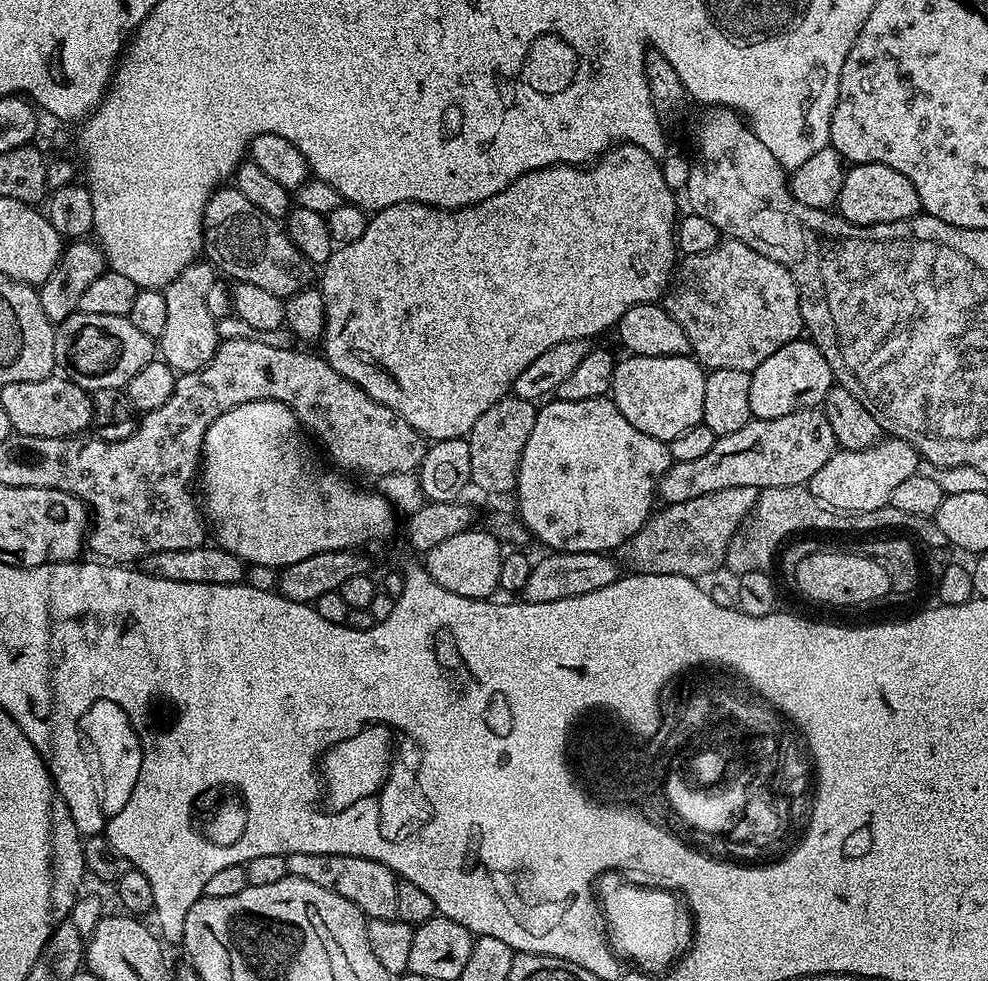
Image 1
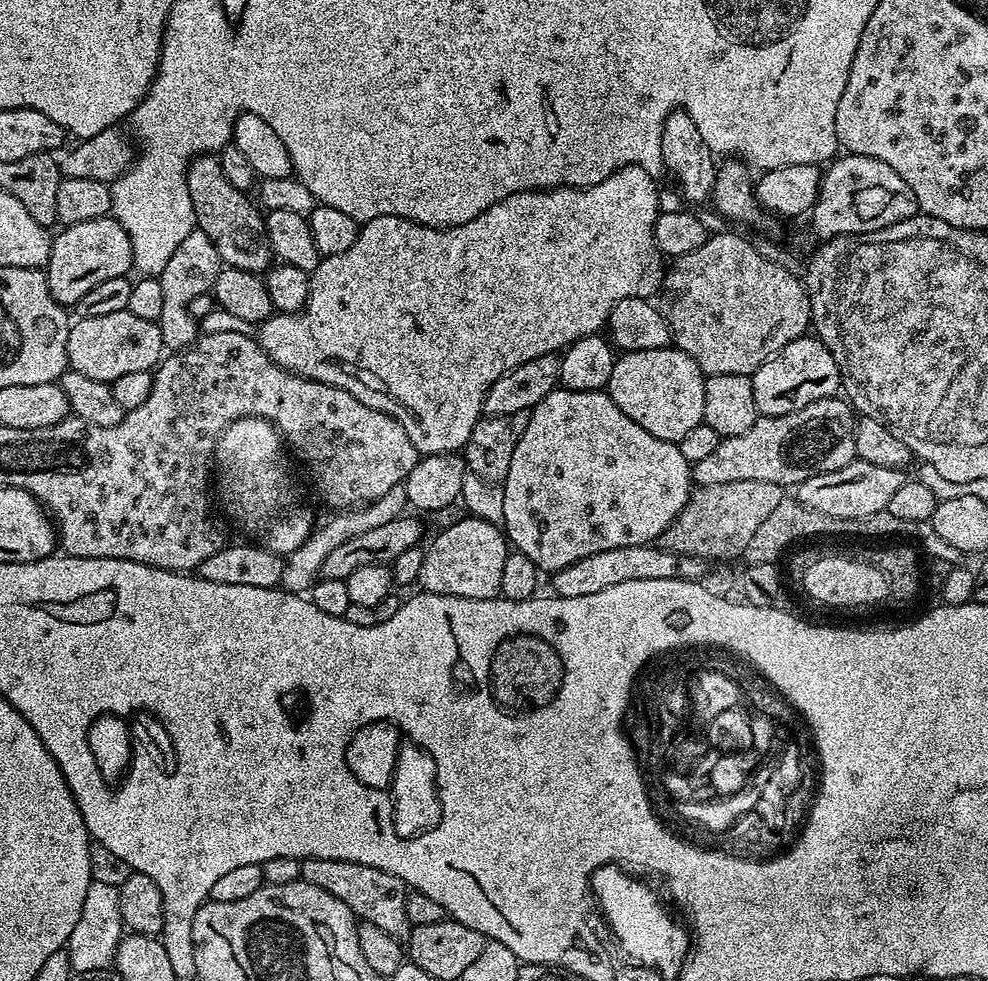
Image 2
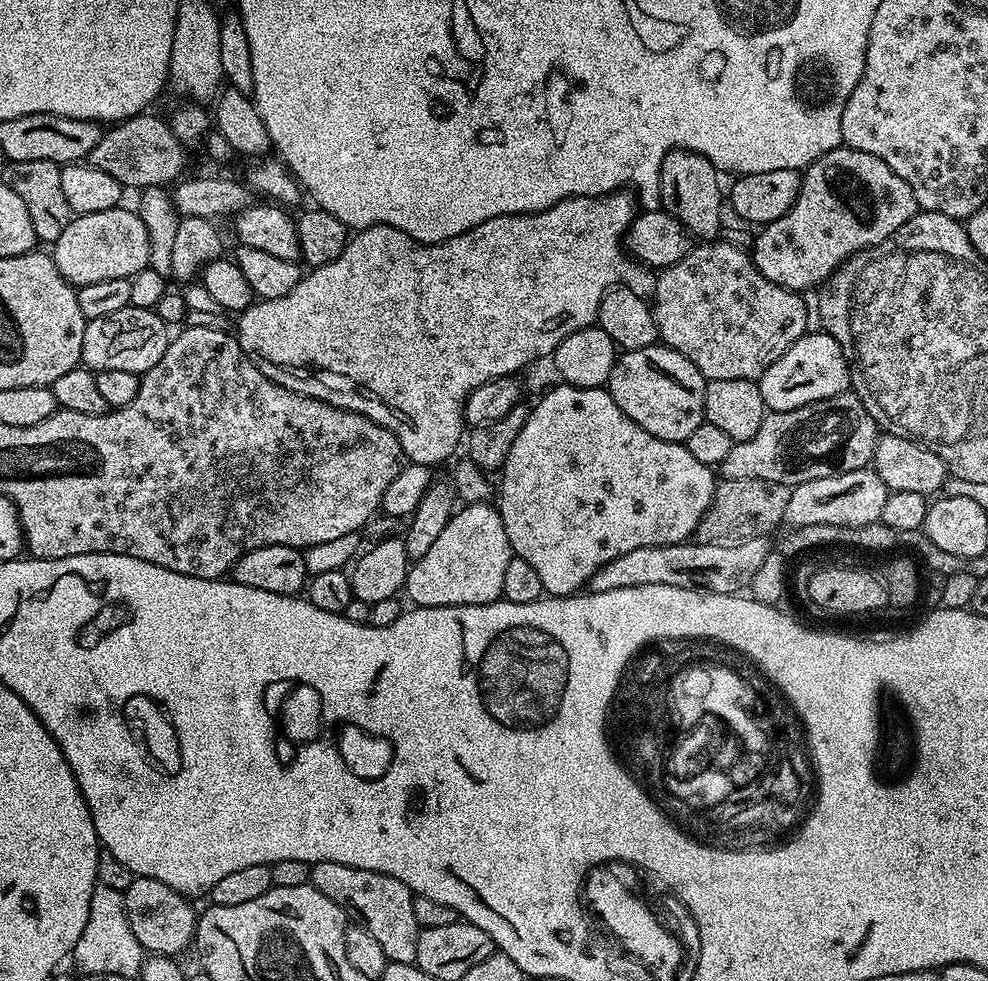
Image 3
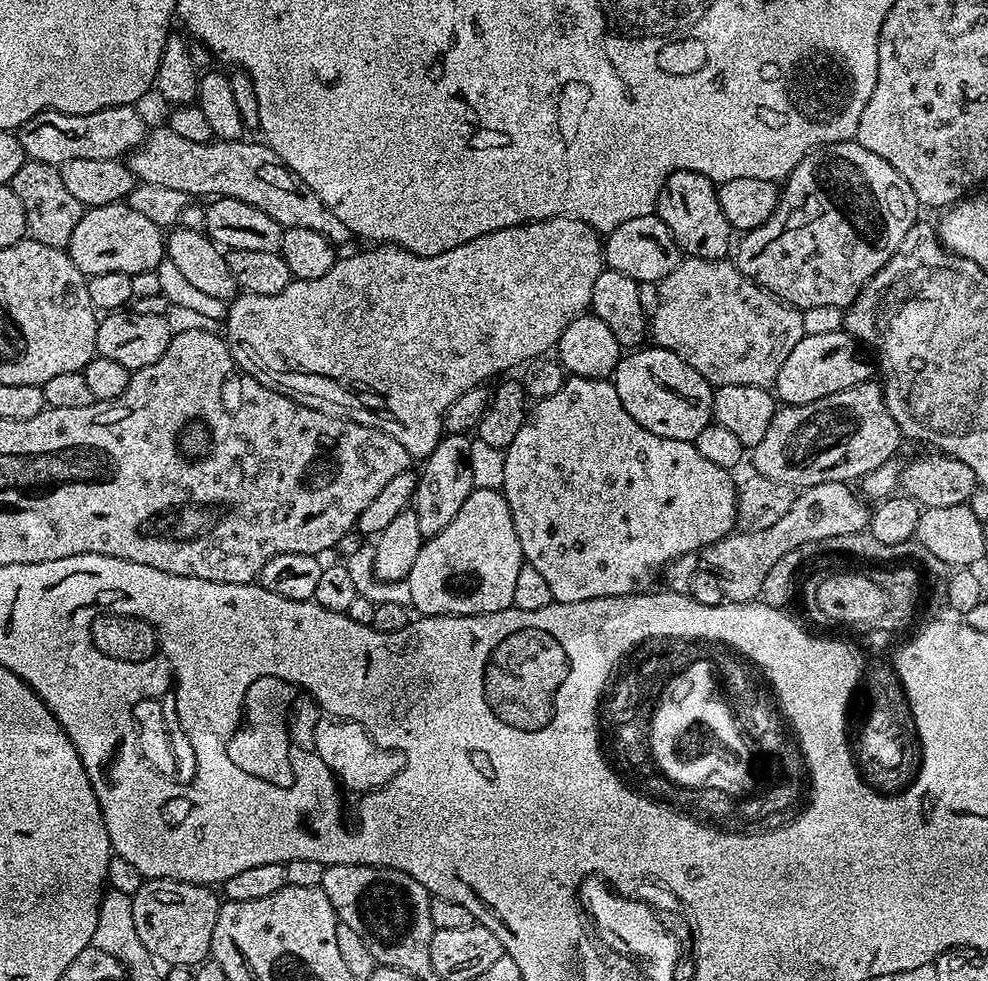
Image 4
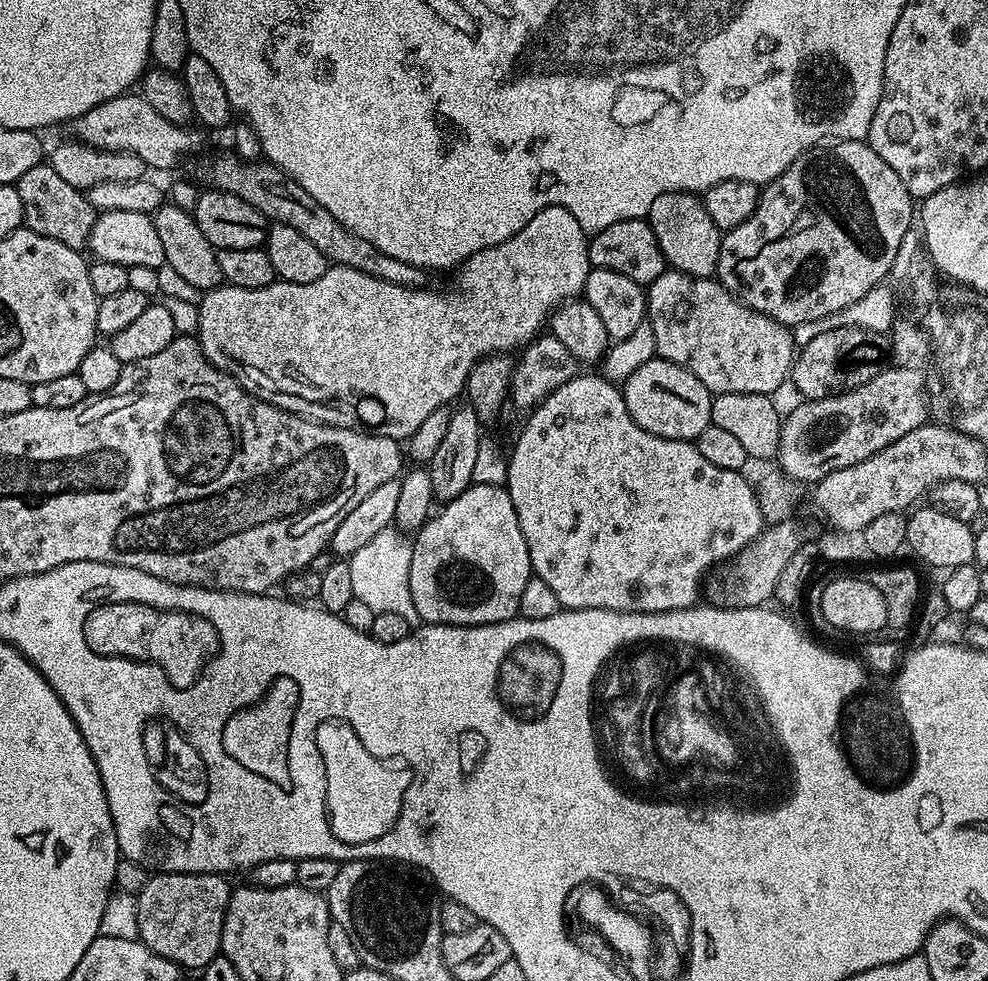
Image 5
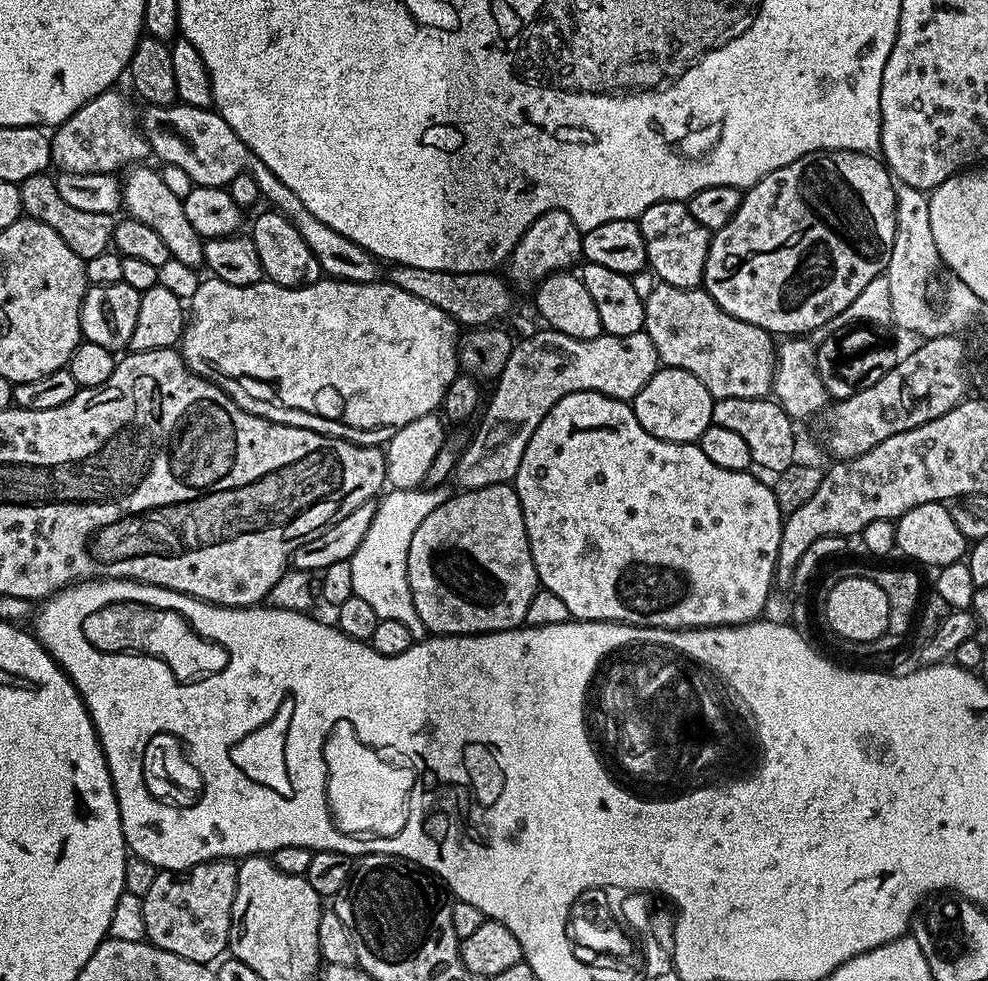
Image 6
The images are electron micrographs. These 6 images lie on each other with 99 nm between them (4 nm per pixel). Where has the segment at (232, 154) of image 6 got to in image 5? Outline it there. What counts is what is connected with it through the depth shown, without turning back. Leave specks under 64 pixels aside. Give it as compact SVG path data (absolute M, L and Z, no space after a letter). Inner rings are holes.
M132 95L115 96L94 106L94 110L86 110L86 114L71 121L71 135L80 143L100 148L104 152L133 152L152 170L172 168L179 160L186 159L191 152L196 152L203 146L203 131L195 132L192 126L175 124L162 118L162 114L157 114L154 106L150 106L143 95Z

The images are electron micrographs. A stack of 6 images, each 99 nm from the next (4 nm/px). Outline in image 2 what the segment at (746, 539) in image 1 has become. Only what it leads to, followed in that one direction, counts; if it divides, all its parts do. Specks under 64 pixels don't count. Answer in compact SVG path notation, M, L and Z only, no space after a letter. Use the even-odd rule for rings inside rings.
M785 498L774 509L774 514L770 514L770 518L766 518L766 522L762 522L762 526L758 526L758 531L754 534L754 538L750 538L750 546L746 546L743 559L748 564L776 564L779 561L779 556L795 540L804 540L807 536L824 536L827 533L841 533L844 536L892 536L888 538L907 538L909 541L919 545L921 549L924 547L934 559L941 560L944 566L956 566L962 560L962 553L954 550L954 546L950 546L950 542L943 540L938 534L938 530L934 530L931 520L926 522L905 522L902 518L894 518L894 514L890 514L886 510L878 514L870 514L865 520L843 520L842 518L834 518L830 514L822 514L813 508L807 508L795 498Z

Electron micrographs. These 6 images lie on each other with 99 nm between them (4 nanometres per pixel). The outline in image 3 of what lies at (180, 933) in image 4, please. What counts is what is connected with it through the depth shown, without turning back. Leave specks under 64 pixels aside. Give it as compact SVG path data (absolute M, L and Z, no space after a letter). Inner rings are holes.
M136 876L123 894L126 902L126 918L130 918L130 930L134 930L134 938L138 938L145 953L176 958L179 957L179 952L184 952L187 948L189 951L196 934L198 919L197 909L192 909L193 901L189 897L149 876Z

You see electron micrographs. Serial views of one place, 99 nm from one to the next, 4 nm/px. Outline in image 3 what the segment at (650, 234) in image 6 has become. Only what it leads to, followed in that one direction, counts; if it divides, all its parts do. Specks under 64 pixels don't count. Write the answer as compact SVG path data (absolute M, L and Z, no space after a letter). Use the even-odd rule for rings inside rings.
M674 148L662 158L662 170L660 171L660 208L670 213L688 231L689 236L708 242L719 237L720 232L720 207L725 207L726 196L720 193L721 173L707 158L697 152L691 152L685 148Z

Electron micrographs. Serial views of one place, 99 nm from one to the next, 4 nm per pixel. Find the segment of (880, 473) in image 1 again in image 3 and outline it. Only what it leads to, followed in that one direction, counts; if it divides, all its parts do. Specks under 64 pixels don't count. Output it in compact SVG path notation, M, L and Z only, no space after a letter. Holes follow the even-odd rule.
M871 467L837 472L836 475L826 478L814 478L810 482L802 482L792 488L790 502L786 502L784 524L792 528L819 524L864 528L867 524L879 521L889 491L886 482L882 482L880 475Z

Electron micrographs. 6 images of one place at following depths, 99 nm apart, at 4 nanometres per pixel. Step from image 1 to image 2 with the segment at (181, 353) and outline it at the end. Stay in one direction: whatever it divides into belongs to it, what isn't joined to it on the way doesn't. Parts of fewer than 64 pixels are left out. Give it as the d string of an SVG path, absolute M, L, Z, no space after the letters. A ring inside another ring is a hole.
M197 228L184 236L181 245L174 250L173 257L167 260L158 277L159 285L162 286L162 314L157 320L165 349L172 352L183 351L196 342L198 322L189 314L189 302L196 296L211 291L221 267L219 254L212 240Z

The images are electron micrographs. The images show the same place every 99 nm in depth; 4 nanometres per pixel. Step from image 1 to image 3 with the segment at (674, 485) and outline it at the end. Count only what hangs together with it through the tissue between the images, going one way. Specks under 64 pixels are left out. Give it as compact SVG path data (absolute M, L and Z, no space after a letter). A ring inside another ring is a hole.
M849 390L798 410L768 412L754 438L733 443L718 472L726 480L754 478L795 486L814 478L834 476L837 472L869 467L877 439L878 425L856 393Z

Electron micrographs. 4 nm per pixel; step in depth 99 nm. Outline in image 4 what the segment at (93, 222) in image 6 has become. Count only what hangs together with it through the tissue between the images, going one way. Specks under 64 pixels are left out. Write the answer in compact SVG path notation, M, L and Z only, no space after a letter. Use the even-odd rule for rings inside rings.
M25 159L18 174L14 174L10 187L14 194L18 194L22 210L26 210L27 235L33 240L42 242L42 246L67 249L70 234L74 234L74 226L78 226L86 209L78 202L78 198L74 198L74 194L70 194L70 190L66 190L59 167Z

